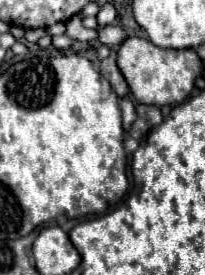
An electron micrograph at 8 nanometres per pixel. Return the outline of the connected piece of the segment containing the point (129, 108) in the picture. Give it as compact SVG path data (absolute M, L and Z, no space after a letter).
M127 97L121 98L119 101L119 105L122 112L122 124L125 131L128 133L132 123L137 118L135 107Z

